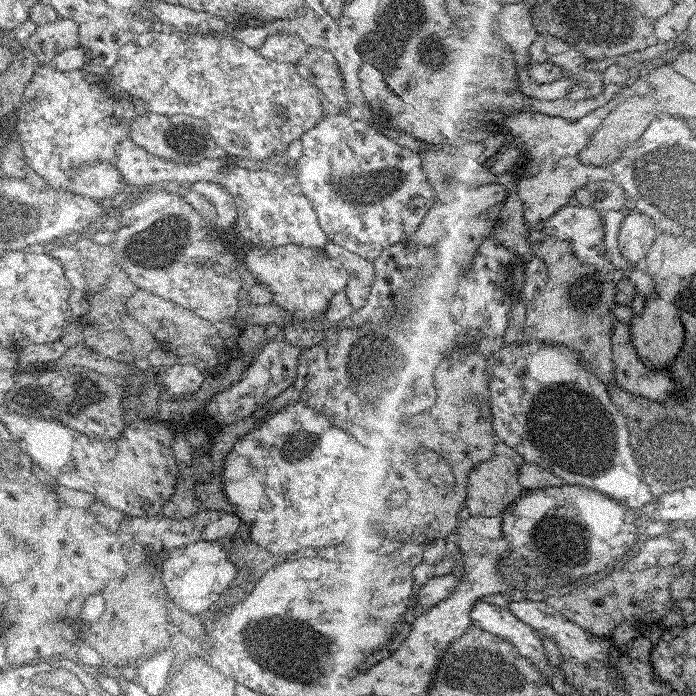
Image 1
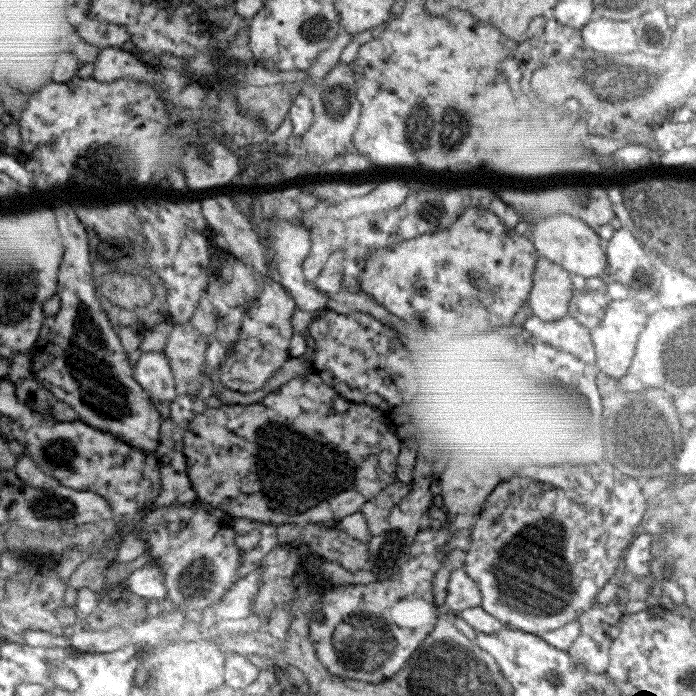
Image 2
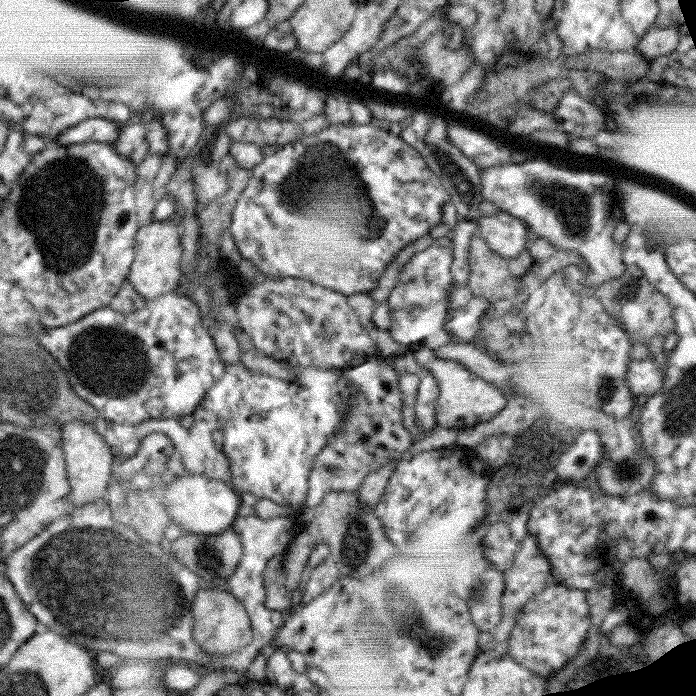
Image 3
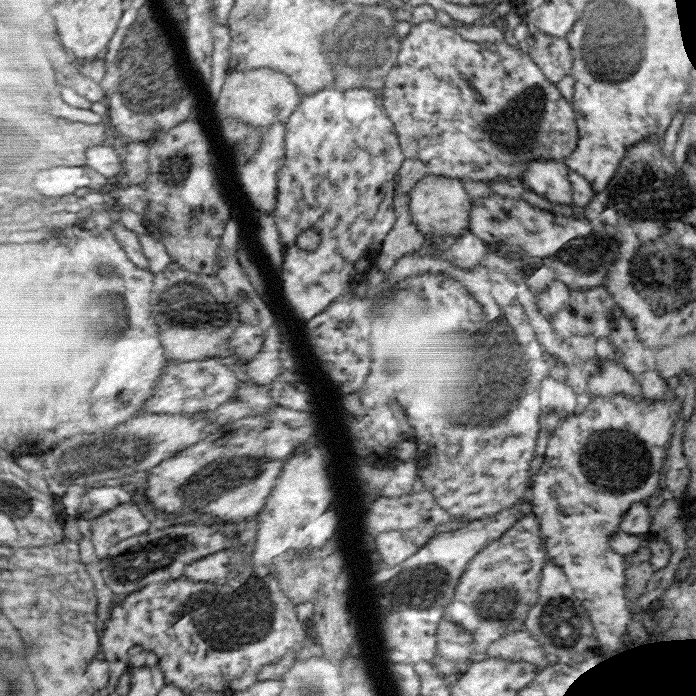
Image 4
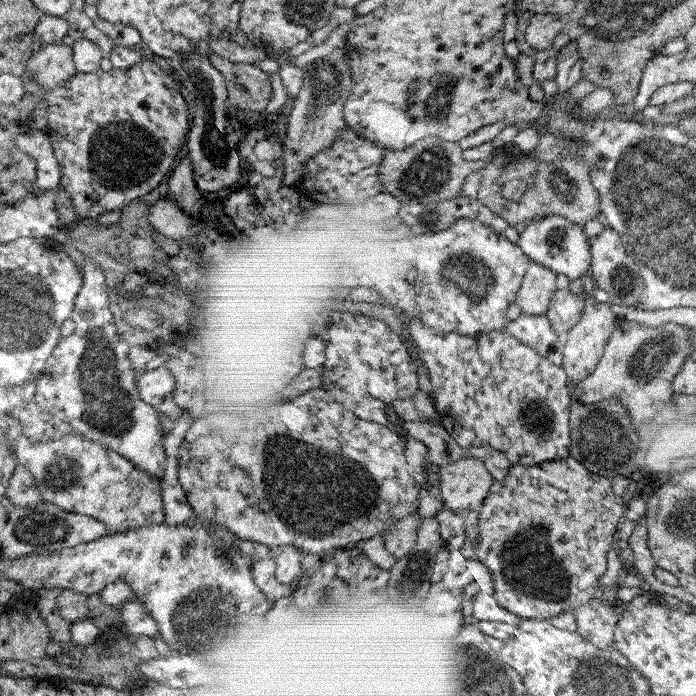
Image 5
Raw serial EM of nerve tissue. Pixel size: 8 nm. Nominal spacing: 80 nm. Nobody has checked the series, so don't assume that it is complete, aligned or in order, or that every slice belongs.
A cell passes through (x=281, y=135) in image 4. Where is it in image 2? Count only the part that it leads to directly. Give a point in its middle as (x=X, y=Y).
(x=568, y=335)

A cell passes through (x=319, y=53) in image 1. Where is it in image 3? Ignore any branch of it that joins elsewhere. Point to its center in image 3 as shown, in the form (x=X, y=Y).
(x=528, y=575)

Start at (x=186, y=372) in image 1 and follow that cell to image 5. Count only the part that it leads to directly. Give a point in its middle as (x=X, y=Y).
(x=157, y=385)

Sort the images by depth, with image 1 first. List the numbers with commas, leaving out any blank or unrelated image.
1, 3, 2, 5, 4

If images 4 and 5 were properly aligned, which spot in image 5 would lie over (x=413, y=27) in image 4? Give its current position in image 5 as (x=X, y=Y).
(x=616, y=492)

